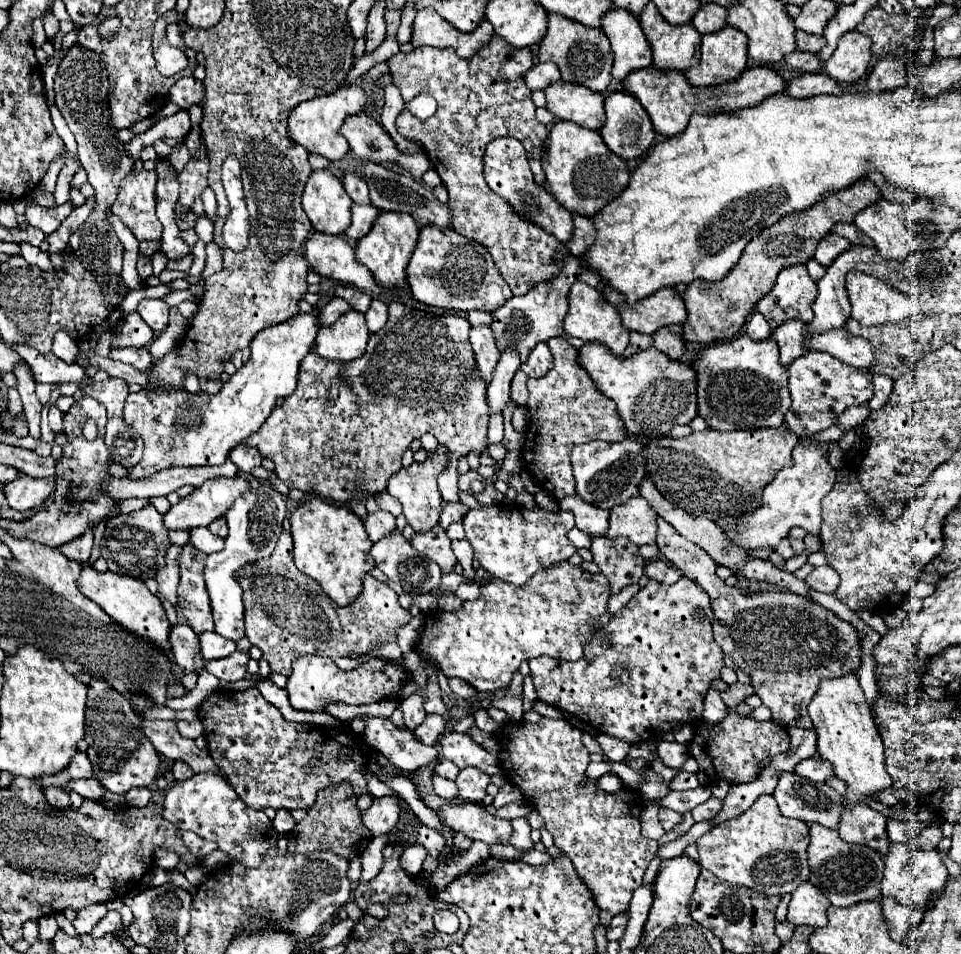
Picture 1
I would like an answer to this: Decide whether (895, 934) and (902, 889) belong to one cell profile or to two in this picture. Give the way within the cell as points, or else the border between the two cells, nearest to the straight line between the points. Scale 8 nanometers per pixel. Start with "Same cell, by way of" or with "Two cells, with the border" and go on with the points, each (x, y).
Two cells, with the border (881, 895), (893, 896), (895, 901), (910, 907), (910, 922), (914, 927)

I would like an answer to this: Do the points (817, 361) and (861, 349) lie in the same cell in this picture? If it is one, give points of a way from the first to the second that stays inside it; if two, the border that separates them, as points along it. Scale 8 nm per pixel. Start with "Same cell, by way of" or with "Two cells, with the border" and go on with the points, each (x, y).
Two cells, with the border (807, 349), (827, 352), (828, 354), (832, 354), (832, 356), (838, 358), (838, 360), (845, 362), (847, 365), (855, 366), (864, 370), (869, 370)

